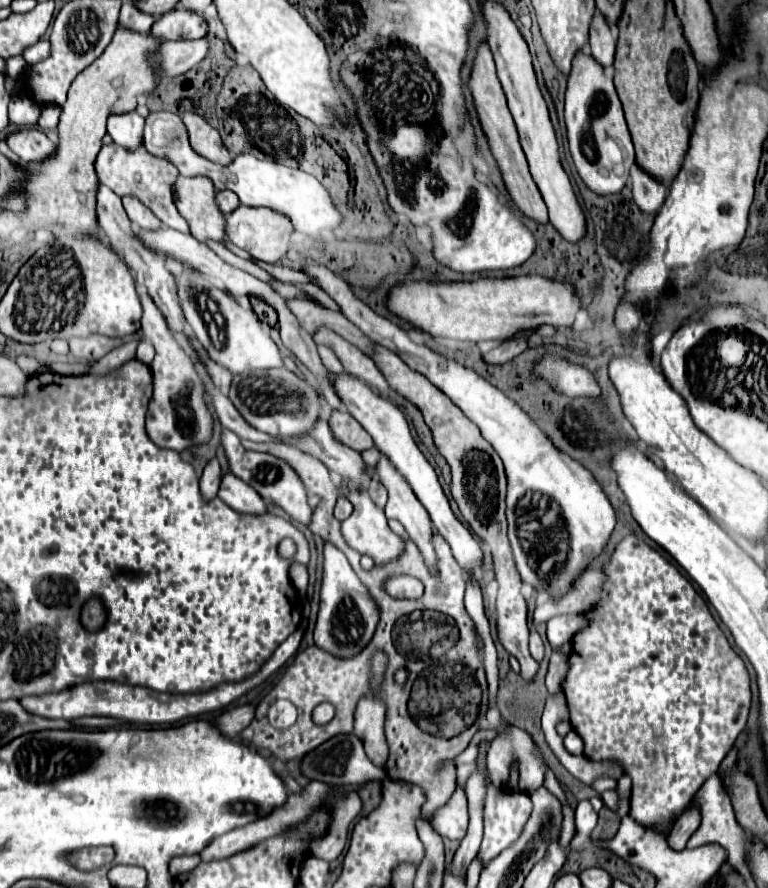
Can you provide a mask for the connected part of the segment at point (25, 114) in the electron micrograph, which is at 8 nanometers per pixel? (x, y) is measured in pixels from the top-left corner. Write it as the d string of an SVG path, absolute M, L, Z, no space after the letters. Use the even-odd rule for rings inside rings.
M21 95L11 97L11 103L9 103L9 121L13 125L35 127L39 115L41 115L41 109L37 105L33 105L33 101L29 101L27 97L21 97Z

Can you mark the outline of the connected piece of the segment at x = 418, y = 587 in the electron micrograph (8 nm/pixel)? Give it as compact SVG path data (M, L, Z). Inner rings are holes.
M399 575L385 581L385 591L387 595L397 597L397 599L415 599L423 595L423 583L415 577Z

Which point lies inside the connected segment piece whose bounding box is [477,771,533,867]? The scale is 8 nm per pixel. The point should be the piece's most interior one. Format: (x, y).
(506, 812)

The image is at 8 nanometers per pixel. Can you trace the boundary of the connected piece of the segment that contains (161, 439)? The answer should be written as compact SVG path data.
M143 297L141 329L157 351L151 363L153 399L147 411L147 435L153 439L157 447L169 447L175 451L183 451L185 447L193 447L209 441L213 431L213 417L203 399L201 375L197 373L189 355L181 349L179 341L169 333L169 327L165 325L165 317L153 305L151 297Z

